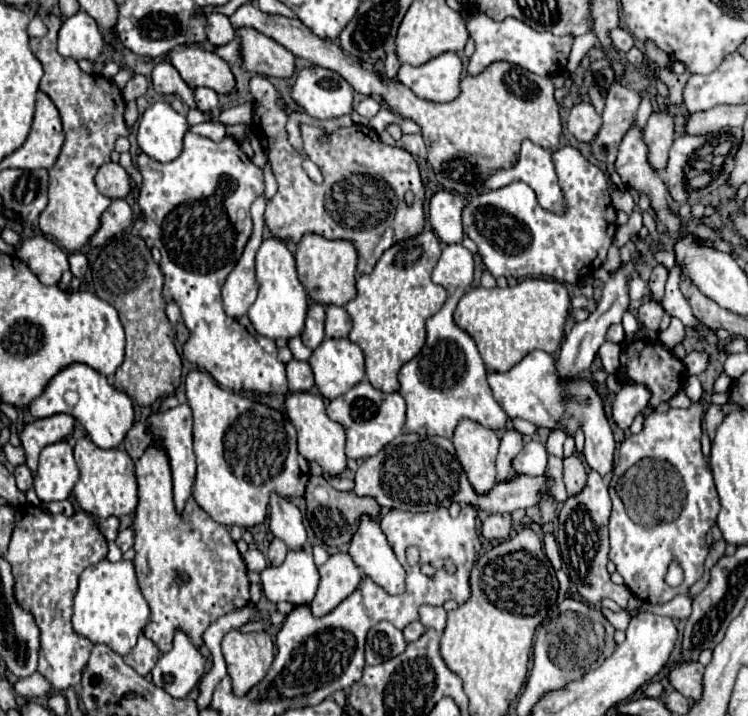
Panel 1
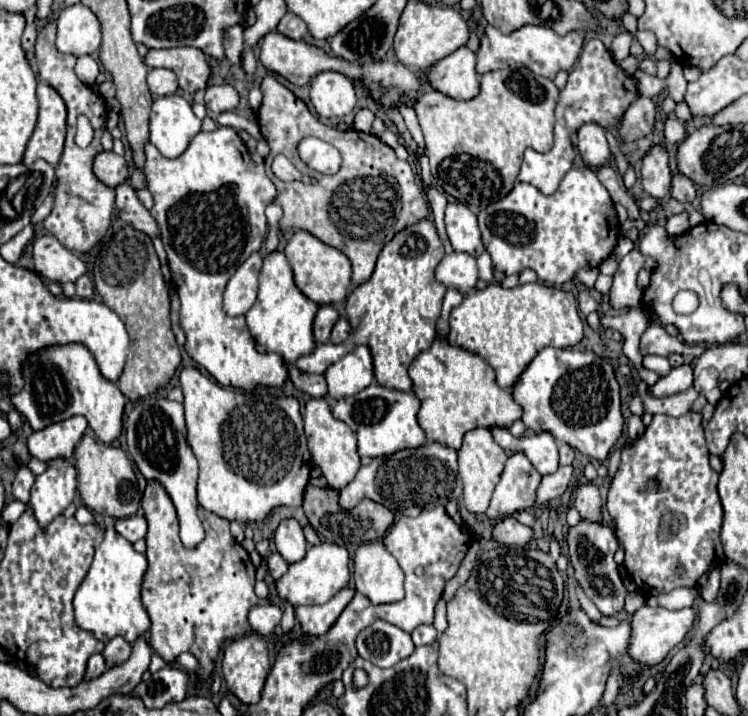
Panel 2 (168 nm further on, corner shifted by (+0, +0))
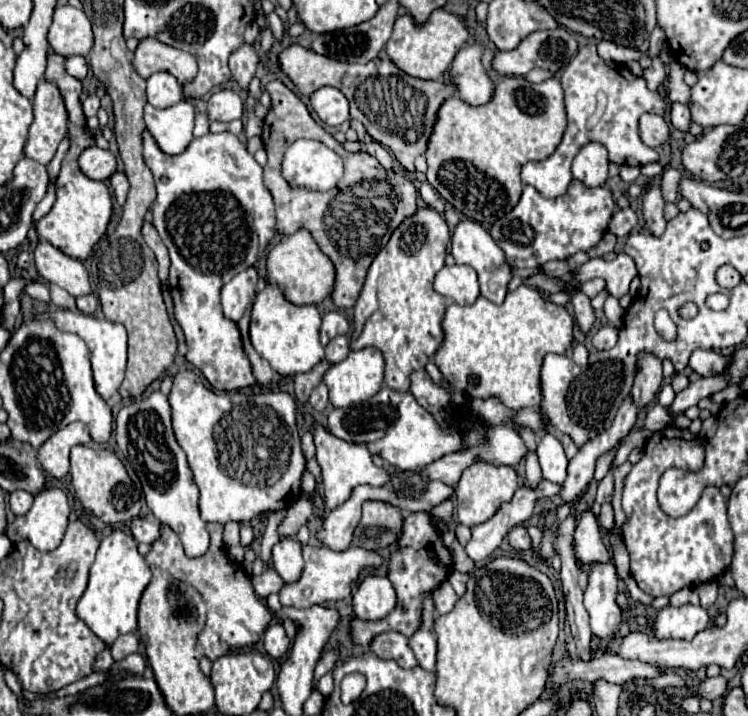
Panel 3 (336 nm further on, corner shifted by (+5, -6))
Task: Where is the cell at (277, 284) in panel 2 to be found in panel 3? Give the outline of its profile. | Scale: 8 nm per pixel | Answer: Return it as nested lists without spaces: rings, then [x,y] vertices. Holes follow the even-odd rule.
[[[266,284],[266,288],[256,294],[250,318],[250,340],[256,352],[270,362],[272,370],[284,376],[294,376],[298,372],[308,372],[318,364],[324,358],[318,332],[320,314],[316,306],[296,306],[288,302],[276,284]]]

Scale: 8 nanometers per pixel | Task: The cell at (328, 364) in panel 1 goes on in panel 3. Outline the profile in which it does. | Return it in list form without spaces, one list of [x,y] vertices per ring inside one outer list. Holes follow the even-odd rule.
[[[376,348],[352,350],[324,374],[330,402],[340,408],[374,396],[384,378],[384,358]]]

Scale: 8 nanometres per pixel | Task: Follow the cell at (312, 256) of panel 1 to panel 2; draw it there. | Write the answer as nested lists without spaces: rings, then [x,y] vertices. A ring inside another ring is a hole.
[[[299,230],[285,246],[285,256],[293,268],[297,288],[317,304],[339,304],[347,298],[347,288],[351,284],[351,262],[349,258],[333,246],[327,246],[313,234]]]

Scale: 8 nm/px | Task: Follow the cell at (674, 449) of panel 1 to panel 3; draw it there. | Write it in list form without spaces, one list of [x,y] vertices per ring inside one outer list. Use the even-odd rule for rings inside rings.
[[[666,426],[660,432],[654,432],[652,438],[644,446],[644,456],[640,462],[632,466],[632,470],[624,478],[624,492],[622,492],[622,510],[626,514],[626,522],[622,524],[622,536],[630,552],[630,574],[638,582],[638,586],[650,594],[650,596],[672,596],[674,592],[682,588],[698,588],[704,582],[718,580],[732,558],[732,530],[726,518],[726,498],[720,494],[716,486],[706,486],[702,490],[702,496],[694,510],[690,510],[686,516],[672,518],[658,506],[656,500],[656,488],[660,476],[668,468],[682,468],[688,472],[698,472],[704,466],[704,440],[696,434],[692,434],[686,428],[674,428]]]

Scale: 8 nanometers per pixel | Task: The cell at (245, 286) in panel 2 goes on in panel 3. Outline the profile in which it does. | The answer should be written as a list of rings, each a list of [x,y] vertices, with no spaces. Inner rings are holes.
[[[254,266],[242,270],[228,284],[224,284],[222,308],[224,308],[226,318],[230,318],[232,322],[238,322],[244,316],[244,312],[248,310],[248,306],[254,298],[256,284],[258,284],[258,272]]]

